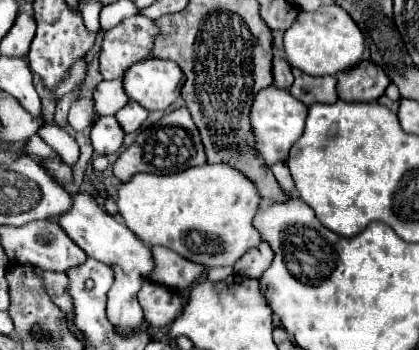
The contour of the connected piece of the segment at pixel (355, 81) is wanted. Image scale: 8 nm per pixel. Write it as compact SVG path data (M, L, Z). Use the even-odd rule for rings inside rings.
M360 62L358 66L340 72L336 80L338 96L354 102L374 102L384 94L390 84L386 72L380 66L374 66L372 62Z

